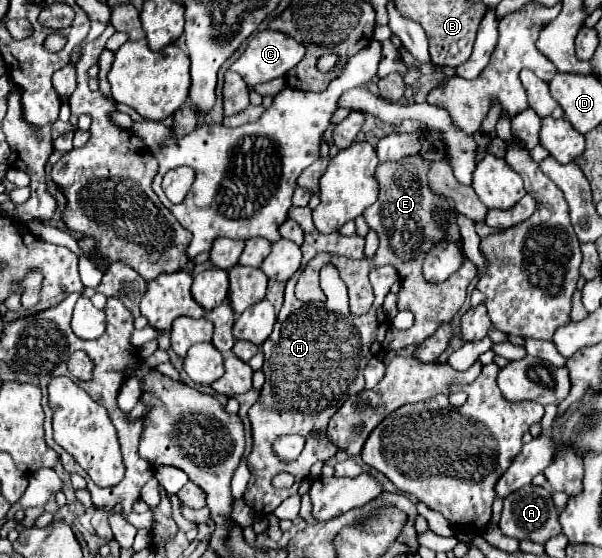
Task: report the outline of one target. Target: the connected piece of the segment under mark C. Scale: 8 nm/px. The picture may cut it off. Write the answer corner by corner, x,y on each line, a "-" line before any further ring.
264,29
250,39
246,53
232,63
230,71
236,71
248,87
254,87
258,83
284,77
302,61
302,57
304,47
296,39

